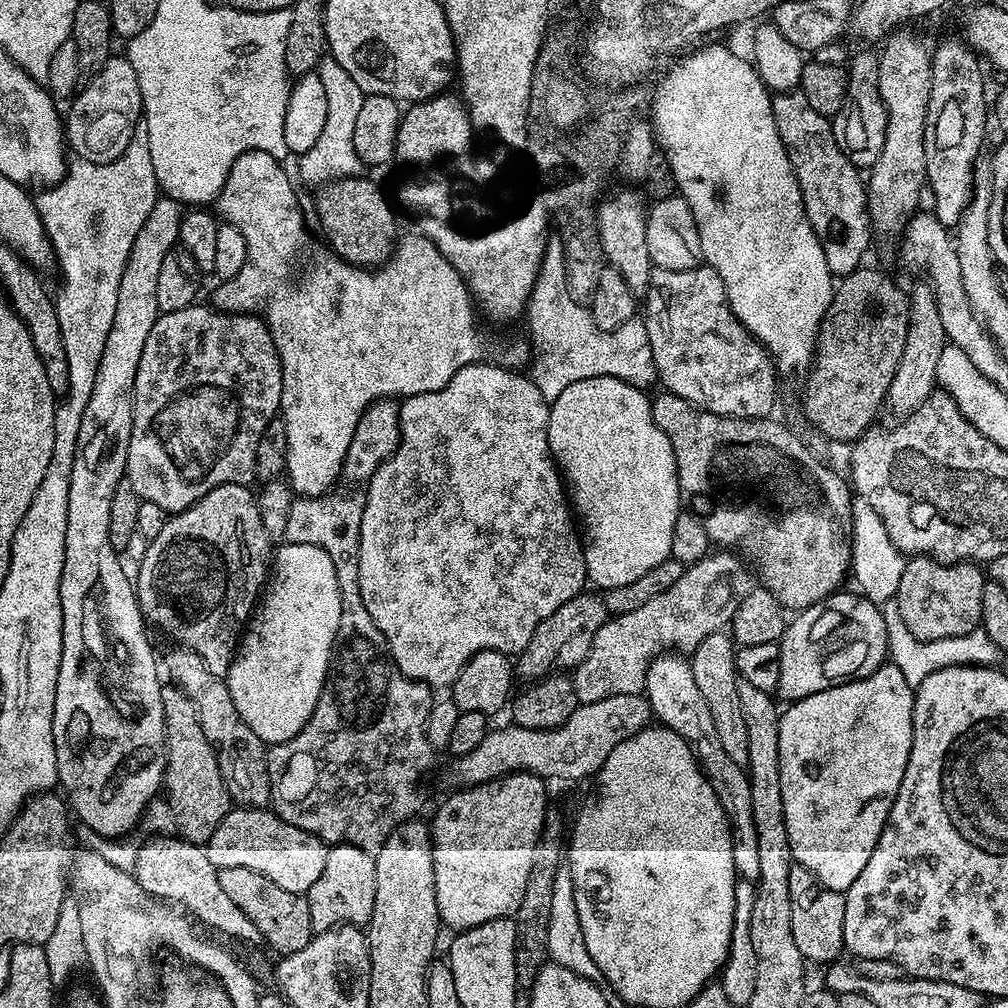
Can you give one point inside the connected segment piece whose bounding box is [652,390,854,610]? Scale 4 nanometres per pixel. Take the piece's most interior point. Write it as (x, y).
(754, 485)

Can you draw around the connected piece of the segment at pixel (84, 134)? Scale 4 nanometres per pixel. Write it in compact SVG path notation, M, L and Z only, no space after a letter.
M120 54L102 66L102 70L95 72L92 77L71 97L66 108L66 144L69 149L76 151L75 155L86 162L109 164L114 162L130 146L130 138L134 134L137 124L141 123L144 103L138 86L138 74L134 74L134 66Z

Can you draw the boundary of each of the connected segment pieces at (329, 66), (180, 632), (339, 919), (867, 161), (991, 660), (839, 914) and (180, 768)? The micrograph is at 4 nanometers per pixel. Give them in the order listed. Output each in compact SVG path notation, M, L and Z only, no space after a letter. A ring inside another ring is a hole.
M331 58L320 61L318 73L322 80L323 89L326 90L327 117L326 126L318 137L318 142L298 156L300 162L300 176L311 186L329 184L331 180L341 180L351 176L361 175L366 165L358 158L358 150L354 150L354 125L356 125L358 114L365 98L365 92L350 78L342 66Z
M223 484L214 490L210 490L210 494L198 498L198 502L194 502L186 510L169 515L166 526L162 526L162 534L158 534L158 538L148 541L146 554L138 563L138 567L135 569L137 572L134 572L134 587L138 598L138 606L145 621L153 629L155 629L154 627L161 628L170 639L177 640L180 643L177 645L183 646L187 651L197 652L206 662L210 674L221 678L227 677L232 658L237 655L238 641L241 639L242 633L258 603L258 597L261 595L270 575L270 557L274 552L273 541L266 534L266 526L262 526L262 518L258 514L258 506L256 505L256 496L254 492L251 492L252 490L251 487L243 484Z
M333 844L326 854L326 867L307 892L313 933L328 932L342 924L367 925L376 893L375 855L353 844Z
M874 51L860 52L851 57L848 74L848 97L844 100L842 110L832 120L834 138L838 146L850 158L854 167L861 170L871 169L882 154L882 142L886 142L886 106L882 100L882 90L878 90L879 55Z
M887 600L880 608L882 618L886 622L886 634L888 635L888 654L891 663L902 670L906 682L913 686L922 682L934 670L942 670L946 666L962 666L963 664L979 664L981 666L996 666L1001 662L1002 650L990 642L990 634L984 632L983 627L978 627L970 634L962 634L958 638L938 638L937 640L919 640L910 634L910 629L902 619L902 613L898 610L896 600Z
M793 863L792 869L790 870L790 902L793 904L791 907L791 927L794 934L794 943L798 946L798 951L804 961L809 965L820 964L819 966L827 966L833 962L839 961L841 959L840 952L845 951L844 946L844 931L846 930L846 898L844 893L835 892L829 888L823 888L822 885L818 882L818 878L814 878L814 874L810 874L810 870L806 870L806 866L802 866L798 863Z
M161 687L162 714L164 715L164 762L163 791L166 793L178 833L192 844L207 845L218 830L222 818L230 811L230 797L226 782L220 773L216 751L202 734L198 714L180 687ZM168 791L168 792L167 792Z

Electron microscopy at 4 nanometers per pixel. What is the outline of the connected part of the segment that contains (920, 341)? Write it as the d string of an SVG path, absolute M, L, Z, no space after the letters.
M921 282L916 289L911 289L908 302L908 334L906 350L902 350L902 359L898 361L898 370L894 370L894 382L890 382L888 396L884 400L884 408L892 418L909 416L926 398L932 395L937 387L938 358L944 345L948 343L948 335L942 326L942 318L938 316L938 302L934 298L931 287Z

